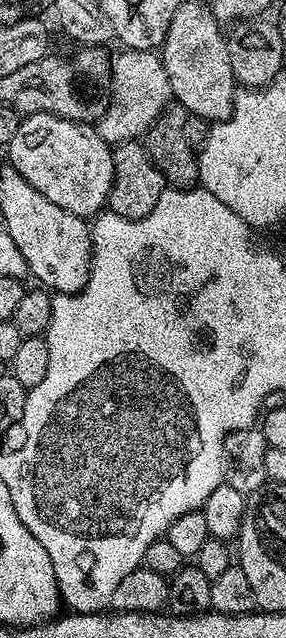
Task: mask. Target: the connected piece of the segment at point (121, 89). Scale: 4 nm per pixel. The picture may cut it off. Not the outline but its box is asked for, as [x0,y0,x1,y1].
[97,49,172,144]

